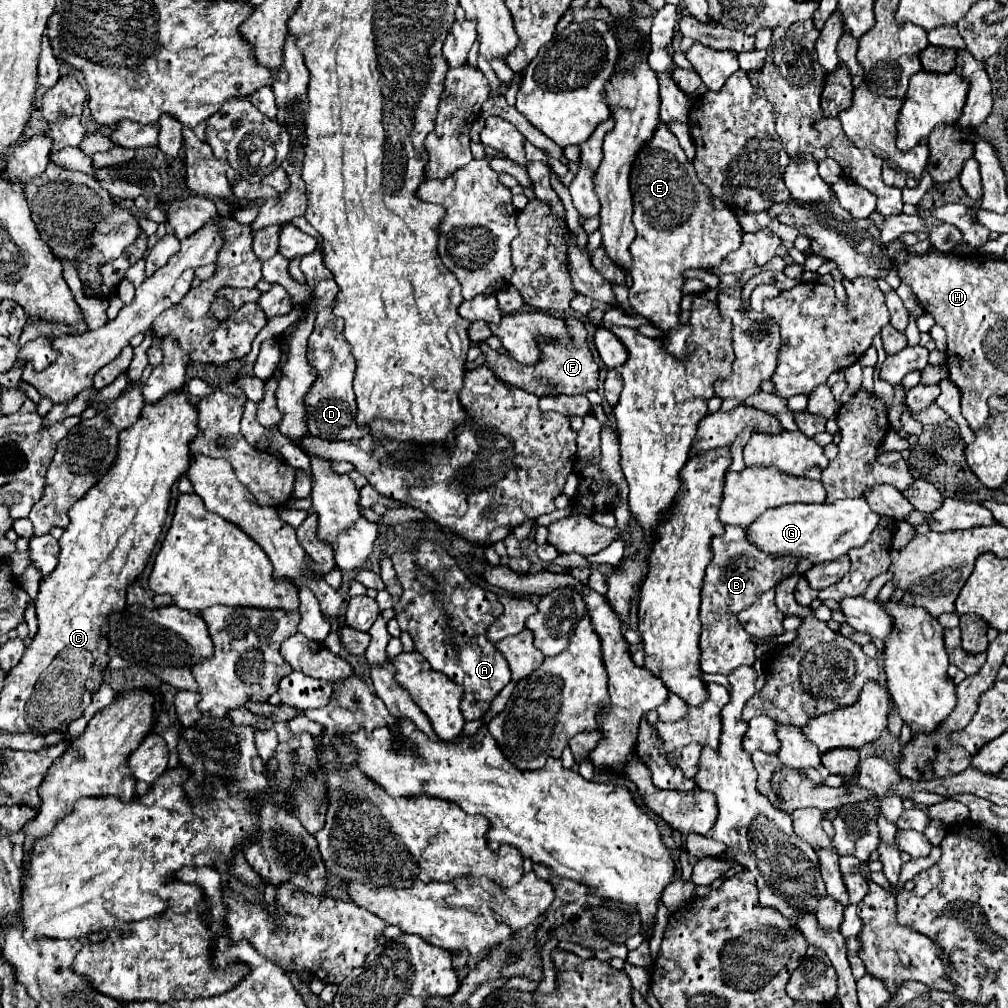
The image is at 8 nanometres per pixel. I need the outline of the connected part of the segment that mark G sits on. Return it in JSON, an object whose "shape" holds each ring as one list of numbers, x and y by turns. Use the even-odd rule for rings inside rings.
{"shape":[[840,499,834,503,820,505,782,505,780,509,772,509,764,513,764,517,756,519,748,529,746,537,766,549,772,555,792,555,804,557,808,561,826,563,846,555,852,547,862,547,868,541,868,535,878,527,880,515,868,507,866,499]]}

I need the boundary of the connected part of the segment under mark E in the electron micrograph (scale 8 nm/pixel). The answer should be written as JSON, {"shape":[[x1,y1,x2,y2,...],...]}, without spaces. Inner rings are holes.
{"shape":[[660,121,652,139,638,151,630,173,630,191,632,197,636,197,632,219,636,239,630,245,634,259,630,269,634,279,630,287,630,305,636,313,646,317,652,327,664,333,662,351,682,361,694,351,694,343,688,341,692,333,690,323,680,325,682,285,686,281,684,271,708,271,710,267,720,265,728,253,740,247,742,227,724,203,714,203,710,189,698,179,694,165,686,157,678,139,664,133,672,131]]}

